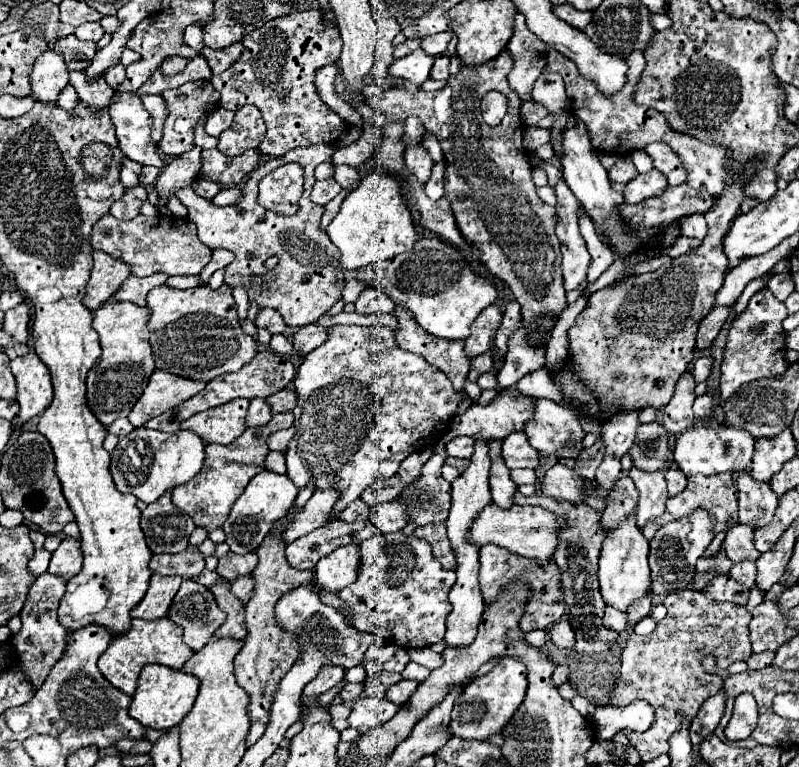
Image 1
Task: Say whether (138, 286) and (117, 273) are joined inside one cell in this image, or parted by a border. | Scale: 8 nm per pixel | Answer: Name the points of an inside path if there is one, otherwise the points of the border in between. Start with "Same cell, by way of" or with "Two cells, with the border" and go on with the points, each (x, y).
Two cells, with the border (114, 295), (119, 290), (119, 287), (121, 287), (121, 285), (123, 284), (123, 281), (126, 281), (127, 277), (129, 277), (130, 274)

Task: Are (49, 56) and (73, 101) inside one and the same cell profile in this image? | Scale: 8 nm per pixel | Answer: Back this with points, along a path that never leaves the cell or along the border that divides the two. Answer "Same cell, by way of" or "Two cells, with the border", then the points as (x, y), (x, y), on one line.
Two cells, with the border (56, 106), (61, 91), (63, 91), (63, 89), (68, 84), (70, 84)

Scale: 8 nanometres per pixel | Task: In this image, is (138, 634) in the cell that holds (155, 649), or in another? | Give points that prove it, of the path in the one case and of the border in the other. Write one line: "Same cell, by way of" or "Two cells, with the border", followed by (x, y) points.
Same cell, by way of (147, 644)

